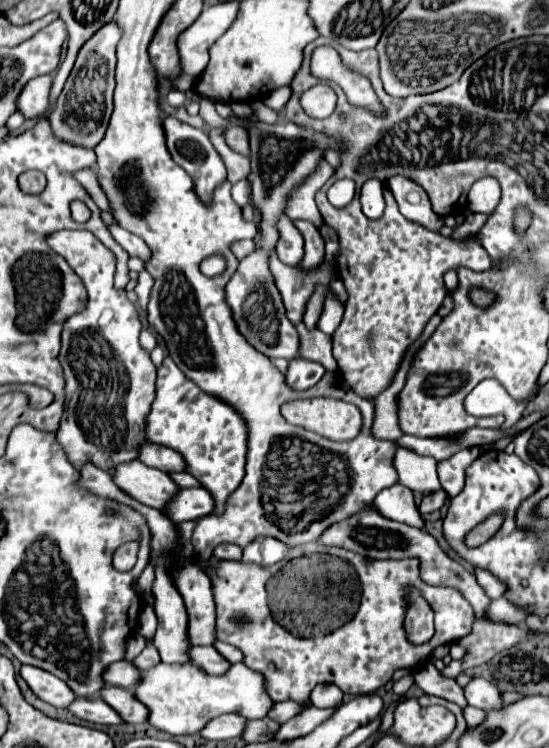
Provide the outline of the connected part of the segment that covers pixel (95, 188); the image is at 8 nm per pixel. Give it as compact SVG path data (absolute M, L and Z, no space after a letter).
M79 170L79 172L74 173L73 176L79 180L79 184L81 184L83 188L89 190L89 196L93 198L93 202L95 202L101 210L109 212L109 204L107 204L107 200L105 200L105 194L101 194L101 190L99 190L101 186L97 184L95 172L93 172L93 170Z

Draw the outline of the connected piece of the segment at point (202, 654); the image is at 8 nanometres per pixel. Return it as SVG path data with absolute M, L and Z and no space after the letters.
M191 646L187 650L187 656L191 664L209 674L221 674L225 672L225 668L229 668L229 662L213 646Z

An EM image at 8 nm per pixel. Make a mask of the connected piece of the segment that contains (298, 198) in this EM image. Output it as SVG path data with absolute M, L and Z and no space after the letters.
M323 158L319 160L315 172L311 176L307 176L301 184L297 184L297 188L291 190L287 202L285 202L285 214L291 220L309 220L313 222L317 228L323 224L323 218L317 210L315 204L315 194L321 190L321 186L331 178L333 174L333 166Z

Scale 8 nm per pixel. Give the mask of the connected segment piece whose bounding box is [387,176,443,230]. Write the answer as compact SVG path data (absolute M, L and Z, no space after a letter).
M393 176L387 184L399 204L399 212L407 220L417 222L429 230L439 230L443 226L443 218L431 210L429 198L421 186L401 176Z

